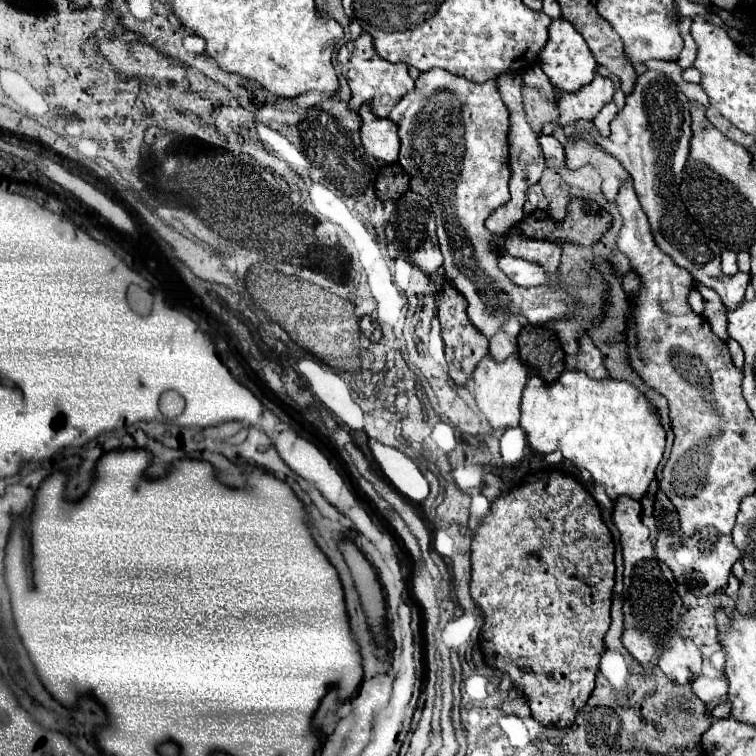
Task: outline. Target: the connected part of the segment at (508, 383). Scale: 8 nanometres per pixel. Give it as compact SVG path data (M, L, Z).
M514 352L508 360L492 360L492 354L486 354L484 360L474 368L472 380L474 380L474 398L484 414L484 418L490 422L492 428L510 428L520 422L520 396L522 388L530 376L528 366L524 360L520 360L520 354Z

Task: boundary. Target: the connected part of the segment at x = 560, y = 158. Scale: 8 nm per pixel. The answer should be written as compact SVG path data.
M542 136L540 146L542 146L542 154L546 158L546 166L552 170L560 170L562 162L566 160L564 146L554 136Z

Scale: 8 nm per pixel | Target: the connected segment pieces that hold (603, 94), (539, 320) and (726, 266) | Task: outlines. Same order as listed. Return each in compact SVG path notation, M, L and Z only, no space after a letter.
M594 74L594 80L588 86L584 86L580 92L560 94L558 122L566 126L566 124L576 124L580 118L594 120L596 114L602 110L602 106L612 100L612 96L614 96L612 80Z
M432 68L418 76L416 88L394 106L388 118L398 124L402 140L398 162L410 176L410 188L428 198L436 212L438 242L446 268L444 276L466 296L466 312L474 326L492 338L512 314L524 314L534 326L578 316L582 312L580 300L564 288L520 288L498 268L504 238L488 232L484 226L486 218L510 200L508 110L496 82L474 84L442 68Z
M724 250L722 252L722 272L726 276L732 276L738 272L738 266L736 266L736 254L730 252L730 250Z

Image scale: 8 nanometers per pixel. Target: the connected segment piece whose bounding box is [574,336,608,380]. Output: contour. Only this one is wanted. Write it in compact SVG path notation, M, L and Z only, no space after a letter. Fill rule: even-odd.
M588 336L580 338L580 352L576 356L574 368L584 370L588 376L592 376L596 380L608 376L608 372L604 368L604 362L602 362L602 352L594 346L594 342Z

